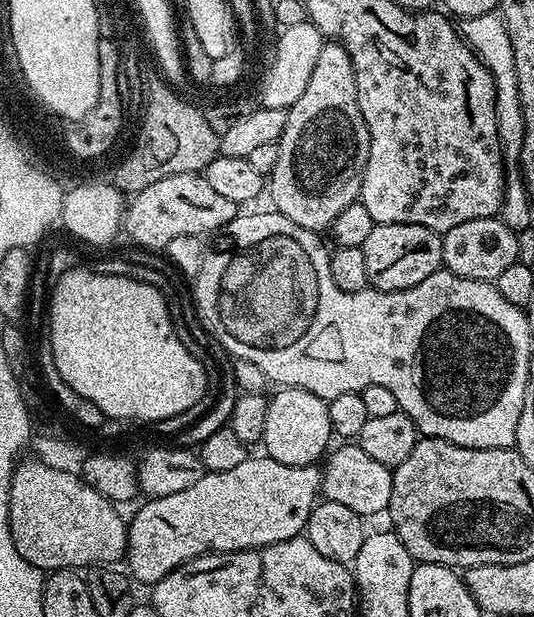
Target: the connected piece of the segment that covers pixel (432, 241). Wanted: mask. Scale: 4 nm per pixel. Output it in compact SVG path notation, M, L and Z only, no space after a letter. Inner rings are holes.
M373 224L362 248L366 255L366 275L369 286L387 293L402 291L422 283L422 279L434 275L444 263L441 234L417 225Z

